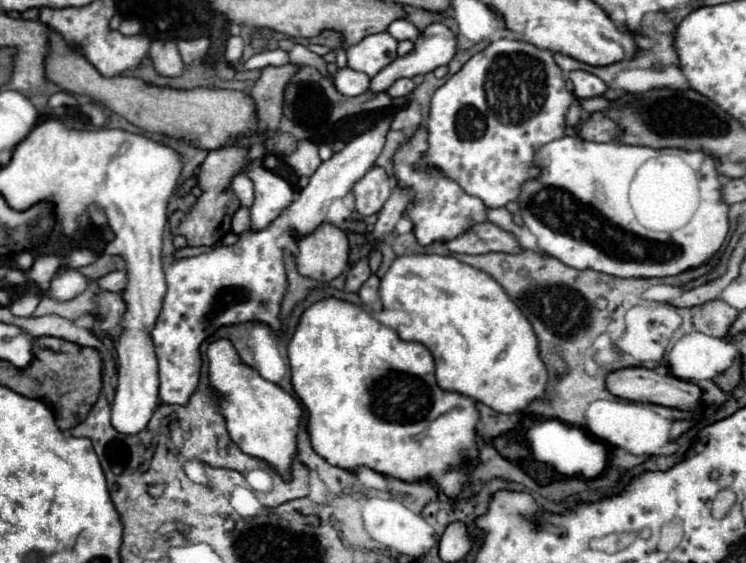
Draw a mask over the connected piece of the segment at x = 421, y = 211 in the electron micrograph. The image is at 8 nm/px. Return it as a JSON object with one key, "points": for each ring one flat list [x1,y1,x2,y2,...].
{"points":[[422,128,396,152,394,176,398,178,400,186,414,188,416,192,416,198,414,198,416,206,408,208,404,214,408,214,408,218,414,220,414,234,418,242,426,246,436,240,448,242,454,236,460,236,462,232,466,232,470,224,478,220,486,220,486,206,476,196,466,196,466,192,462,192,462,188,454,184,454,180,442,176,438,170,422,170,422,172,414,170,414,162,420,158,424,150,426,150,426,129]]}

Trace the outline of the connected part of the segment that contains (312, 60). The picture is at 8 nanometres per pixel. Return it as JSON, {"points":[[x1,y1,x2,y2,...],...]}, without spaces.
{"points":[[294,44,294,48,288,52,288,56,290,56,290,62,292,62,292,64,296,64,296,66,306,66,306,64,310,64,310,66,318,68,324,76,328,76,324,58,320,58,320,56,314,54,314,52,310,52,306,46]]}

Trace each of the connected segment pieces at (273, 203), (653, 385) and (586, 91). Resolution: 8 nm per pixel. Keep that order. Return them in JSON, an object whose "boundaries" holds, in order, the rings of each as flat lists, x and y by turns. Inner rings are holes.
{"boundaries":[[[254,160,242,168,242,172,252,180,254,184,254,206,250,208,252,216,252,228,254,230,264,230,282,210,284,204,290,204,294,192,290,184,270,172,268,168,262,166,262,160],[288,200,288,202,286,202]],[[622,368,616,372,610,372,606,376,606,390,610,394,614,394,616,398,628,400,628,402,642,402,642,404,660,404,660,406,674,406,674,408,682,408,682,410,694,410,698,406,700,400,700,388,678,380,674,376,660,376,654,370,648,368]],[[572,70,568,76,574,84,574,94,578,98,594,98,606,92,606,84,594,74,588,74,584,70]]]}

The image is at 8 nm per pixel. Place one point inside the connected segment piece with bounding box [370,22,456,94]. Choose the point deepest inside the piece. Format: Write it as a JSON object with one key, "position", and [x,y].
{"position":[436,46]}

